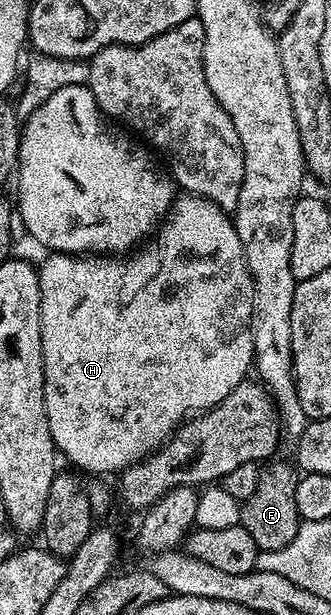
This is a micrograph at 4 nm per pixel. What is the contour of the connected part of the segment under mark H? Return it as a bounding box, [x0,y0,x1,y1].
[38,194,255,474]

